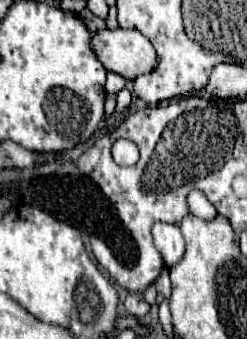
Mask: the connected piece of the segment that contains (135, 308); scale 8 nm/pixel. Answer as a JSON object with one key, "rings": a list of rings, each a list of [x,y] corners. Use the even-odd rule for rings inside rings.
{"rings":[[[128,294],[124,306],[126,306],[128,314],[138,316],[138,318],[144,318],[144,316],[150,312],[150,308],[152,308],[140,294]]]}

